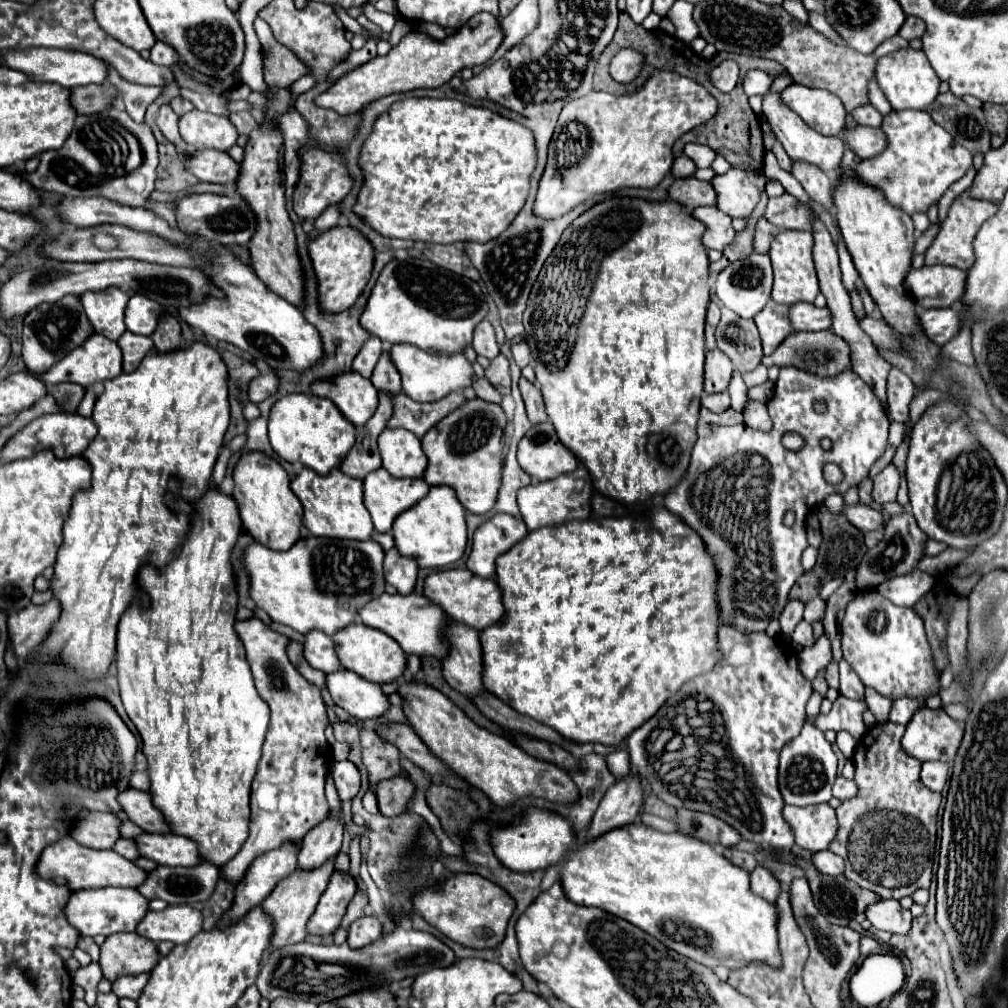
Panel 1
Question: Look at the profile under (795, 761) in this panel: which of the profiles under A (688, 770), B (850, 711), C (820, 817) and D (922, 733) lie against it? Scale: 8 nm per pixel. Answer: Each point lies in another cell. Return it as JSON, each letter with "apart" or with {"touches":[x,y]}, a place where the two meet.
{"A":{"touches":[779,762]},"B":{"touches":[815,725]},"C":{"touches":[805,806]},"D":"apart"}

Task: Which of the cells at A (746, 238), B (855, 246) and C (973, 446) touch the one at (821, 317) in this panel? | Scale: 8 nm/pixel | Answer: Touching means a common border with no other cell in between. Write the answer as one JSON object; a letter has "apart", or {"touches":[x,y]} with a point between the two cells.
{"A":"apart","B":"apart","C":"apart"}

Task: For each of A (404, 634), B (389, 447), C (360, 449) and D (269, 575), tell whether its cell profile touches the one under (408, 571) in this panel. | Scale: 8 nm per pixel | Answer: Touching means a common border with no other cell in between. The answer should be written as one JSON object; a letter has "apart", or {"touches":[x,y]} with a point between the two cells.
{"A":{"touches":[404,594]},"B":"apart","C":"apart","D":{"touches":[383,567]}}

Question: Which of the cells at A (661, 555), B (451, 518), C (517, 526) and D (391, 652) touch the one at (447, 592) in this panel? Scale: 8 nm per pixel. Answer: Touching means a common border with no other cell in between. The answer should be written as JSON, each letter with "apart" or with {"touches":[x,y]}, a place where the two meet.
{"A":{"touches":[502,605]},"B":{"touches":[441,568]},"C":{"touches":[477,574]},"D":"apart"}

